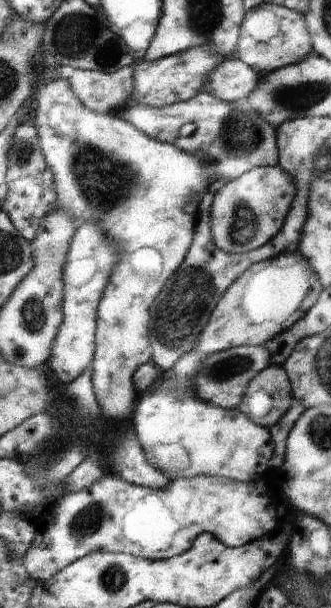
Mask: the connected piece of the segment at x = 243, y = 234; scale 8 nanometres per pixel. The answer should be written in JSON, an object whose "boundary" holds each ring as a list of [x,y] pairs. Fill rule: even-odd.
{"boundary":[[[279,164],[274,167],[255,167],[238,179],[217,185],[211,212],[214,243],[227,253],[246,253],[263,246],[281,230],[285,217],[289,216],[293,202],[297,200],[297,190],[294,179]]]}

